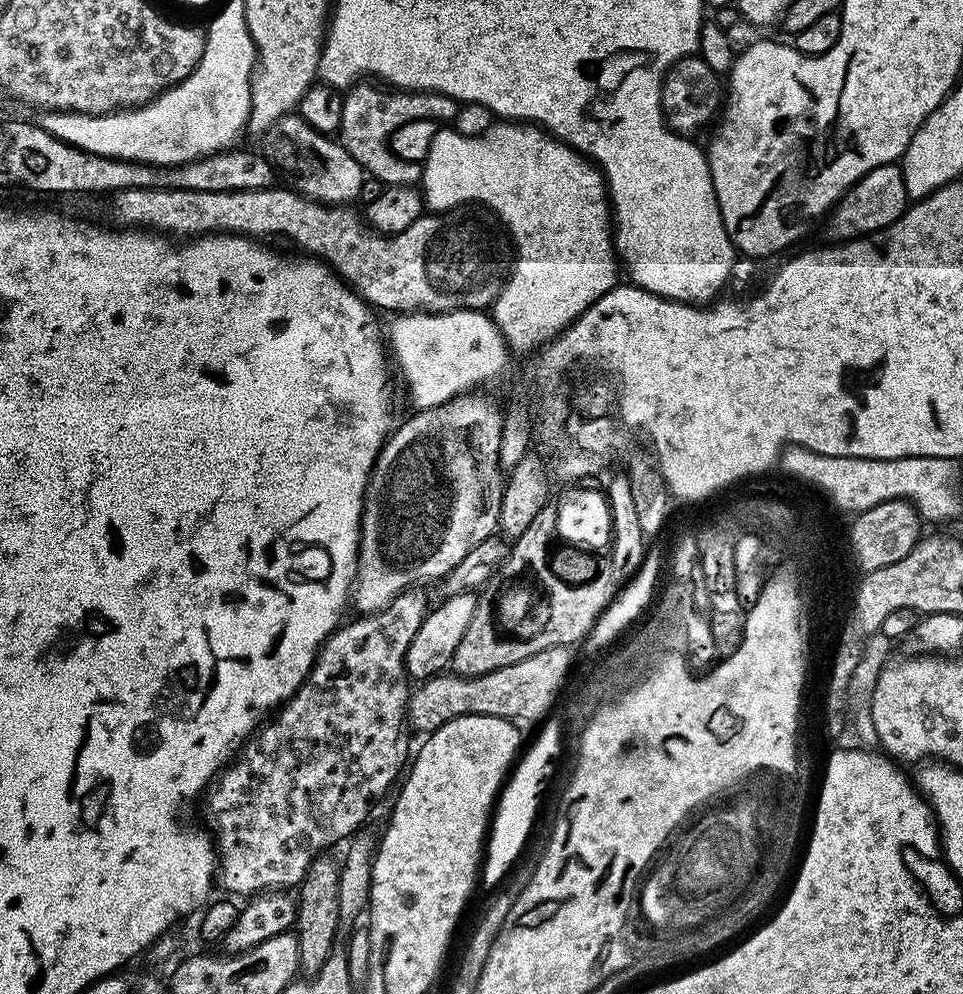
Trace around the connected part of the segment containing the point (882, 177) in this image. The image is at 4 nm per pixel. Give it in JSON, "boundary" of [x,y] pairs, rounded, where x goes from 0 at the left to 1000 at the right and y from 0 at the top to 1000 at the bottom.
{"boundary":[[[934,164],[917,165],[903,171],[877,197],[868,204],[859,218],[858,226],[864,232],[865,242],[880,243],[892,241],[894,237],[903,237],[922,229],[938,217],[945,208],[941,195],[941,183],[937,179]]]}

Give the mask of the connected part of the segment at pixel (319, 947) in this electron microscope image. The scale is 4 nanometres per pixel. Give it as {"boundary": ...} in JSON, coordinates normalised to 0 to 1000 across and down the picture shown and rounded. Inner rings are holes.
{"boundary":[[[331,861],[326,864],[321,870],[319,878],[313,885],[307,899],[307,929],[305,936],[308,943],[308,957],[310,961],[310,973],[317,979],[326,980],[339,968],[342,958],[347,953],[345,945],[349,942],[349,926],[353,922],[353,889],[352,889],[352,874],[349,867],[345,867],[340,861]]]}

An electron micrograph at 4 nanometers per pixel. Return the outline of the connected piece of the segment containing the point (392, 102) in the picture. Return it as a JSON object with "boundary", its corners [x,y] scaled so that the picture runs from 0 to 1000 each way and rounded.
{"boundary":[[[374,82],[360,90],[355,100],[355,123],[352,136],[361,153],[368,157],[379,174],[403,187],[403,177],[411,173],[411,156],[407,153],[405,144],[407,134],[414,131],[418,125],[432,120],[452,121],[456,125],[471,123],[478,114],[479,104],[469,97],[461,97],[458,93],[434,93],[431,95],[412,95],[407,91],[394,93],[390,89]]]}

